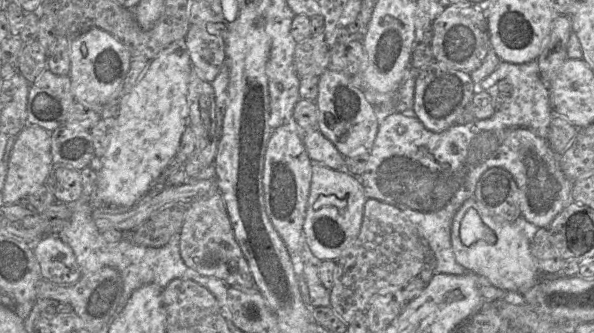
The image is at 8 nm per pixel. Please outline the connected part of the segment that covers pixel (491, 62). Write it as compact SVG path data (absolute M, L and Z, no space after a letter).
M492 48L489 49L482 65L470 73L475 84L483 91L502 80L508 80L512 90L507 102L487 119L475 119L463 125L453 125L442 132L426 129L412 113L391 112L382 116L376 138L369 150L369 159L365 172L358 177L368 198L374 198L399 208L416 227L419 237L425 239L435 257L435 273L464 275L468 271L458 264L451 244L451 225L453 218L463 203L473 198L481 175L492 167L507 170L514 178L519 189L519 206L521 217L539 228L546 228L551 221L573 202L572 185L563 173L559 156L549 145L548 127L553 110L551 108L549 89L540 78L536 60L522 64L501 61Z

